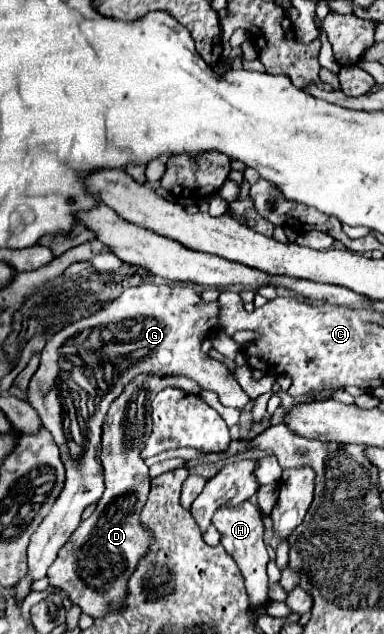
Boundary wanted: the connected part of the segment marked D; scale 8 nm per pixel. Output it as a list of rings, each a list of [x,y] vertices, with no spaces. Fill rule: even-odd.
[[[146,373],[134,377],[112,401],[102,423],[100,461],[106,477],[106,491],[100,497],[96,511],[80,523],[46,573],[50,587],[64,589],[72,603],[90,617],[100,617],[100,613],[106,613],[114,605],[122,605],[128,577],[132,575],[132,569],[136,569],[136,561],[144,557],[148,541],[152,541],[152,535],[144,533],[140,525],[140,511],[150,491],[148,467],[140,457],[140,443],[144,441],[146,431],[152,429],[152,401],[156,393],[166,387],[182,387],[184,391],[200,393],[200,385],[188,377],[160,377]]]

